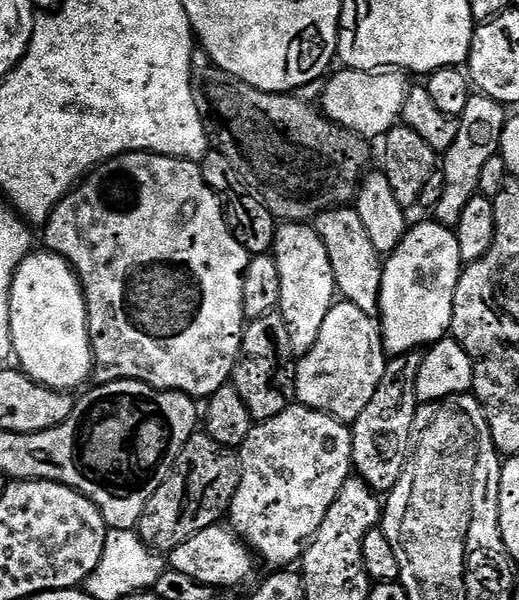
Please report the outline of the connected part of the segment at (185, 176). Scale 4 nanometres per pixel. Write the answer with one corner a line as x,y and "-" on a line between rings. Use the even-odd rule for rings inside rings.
126,151
112,159
105,159
64,196
52,211
47,223
43,224
42,231
43,246
54,254
61,255
72,266
72,270
80,279
80,288
84,290
84,299
88,302
88,336
92,346
94,379
97,384
133,379
163,391
180,391
183,395
191,395
197,401
204,401
231,380
246,326
242,305
242,281
250,256
246,248
232,236
224,216
224,206
214,189
206,185
199,162
175,159
169,155
155,155
149,151

